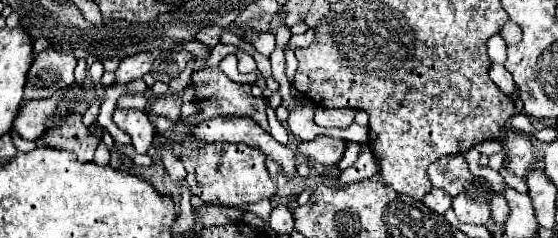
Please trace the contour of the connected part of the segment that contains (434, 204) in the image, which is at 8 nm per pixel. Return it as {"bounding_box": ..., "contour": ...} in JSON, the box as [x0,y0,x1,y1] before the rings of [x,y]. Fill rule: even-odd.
{"bounding_box":[425,188,451,214],"contour":[[[433,188],[427,196],[425,196],[425,206],[429,206],[433,212],[437,214],[445,214],[451,208],[451,196],[445,190]]]}

